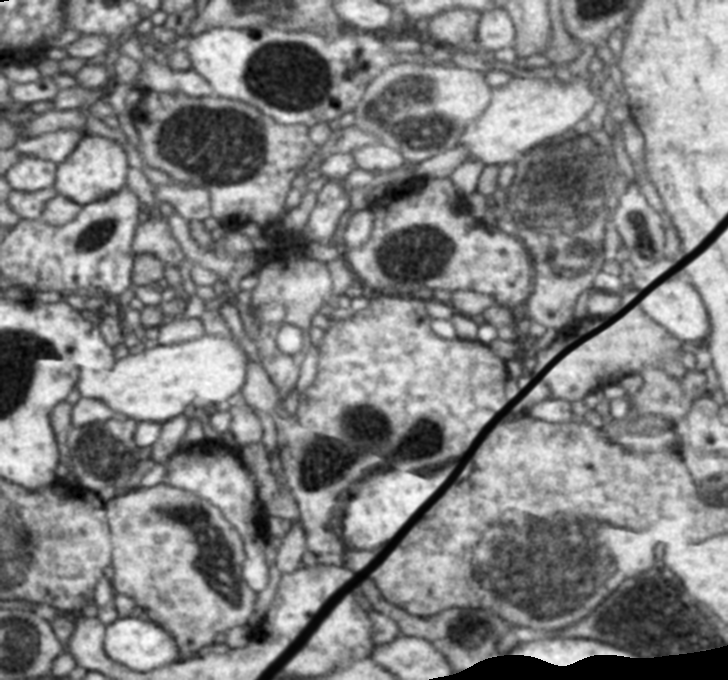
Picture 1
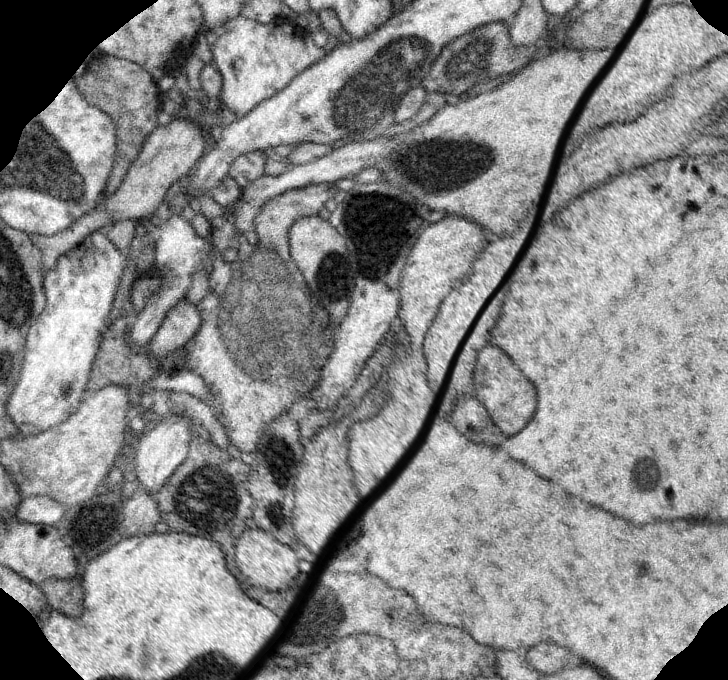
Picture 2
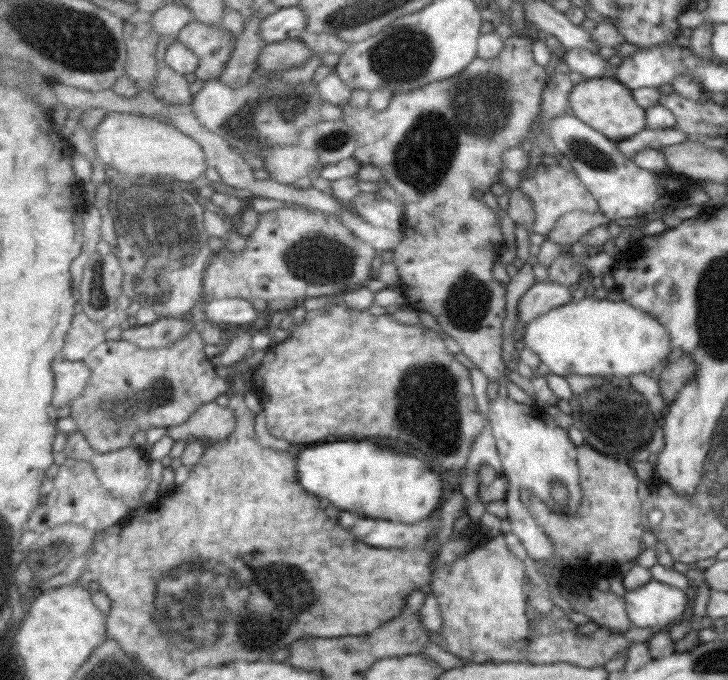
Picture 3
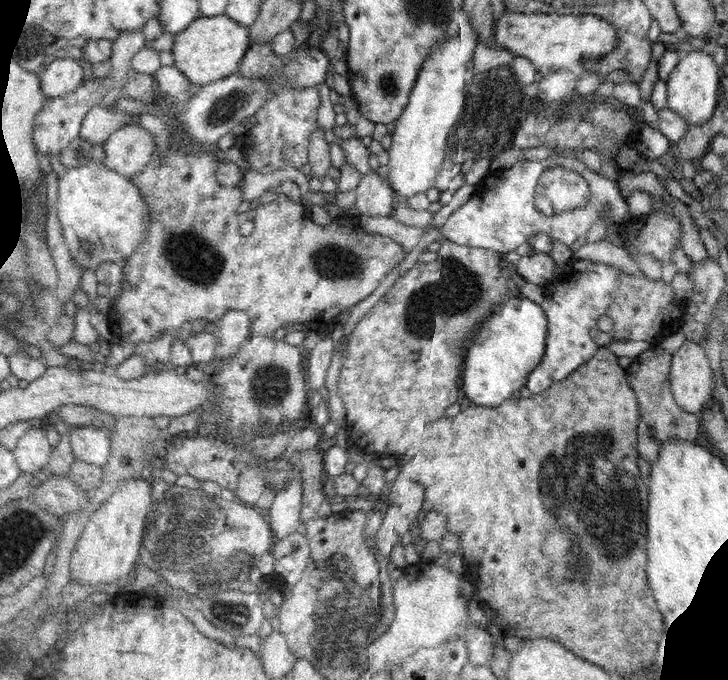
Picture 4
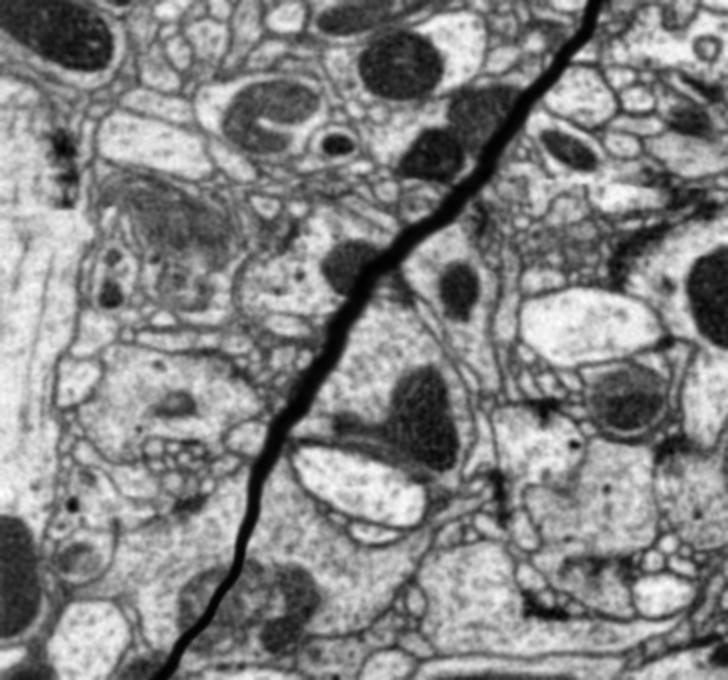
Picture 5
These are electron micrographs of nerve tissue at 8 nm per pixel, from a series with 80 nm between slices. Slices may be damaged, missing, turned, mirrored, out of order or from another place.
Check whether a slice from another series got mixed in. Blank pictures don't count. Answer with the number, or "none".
2

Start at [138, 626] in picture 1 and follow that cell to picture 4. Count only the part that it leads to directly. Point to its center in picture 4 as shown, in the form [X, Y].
[693, 88]

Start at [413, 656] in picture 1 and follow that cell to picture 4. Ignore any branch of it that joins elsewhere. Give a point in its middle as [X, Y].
[691, 372]

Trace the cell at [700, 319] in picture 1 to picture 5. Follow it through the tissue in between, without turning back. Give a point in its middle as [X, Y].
[78, 378]

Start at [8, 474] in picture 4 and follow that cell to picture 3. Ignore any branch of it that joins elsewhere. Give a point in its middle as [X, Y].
[171, 20]

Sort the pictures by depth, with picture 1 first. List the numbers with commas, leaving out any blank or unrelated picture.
1, 5, 3, 4

